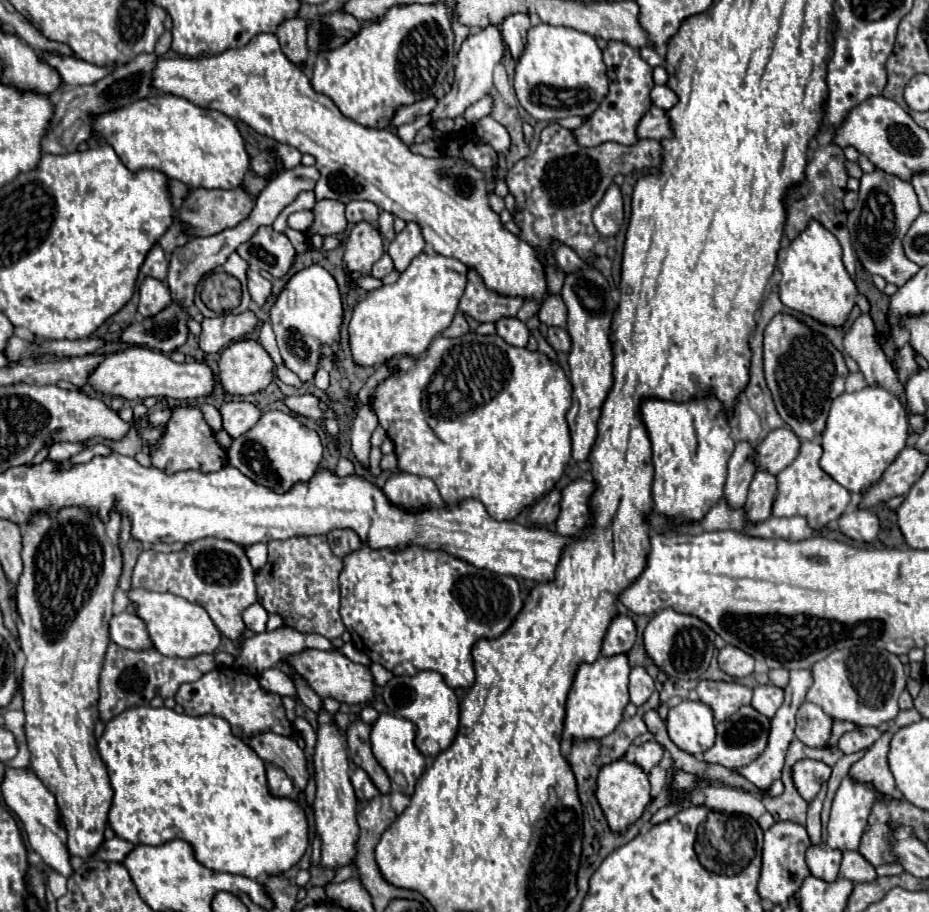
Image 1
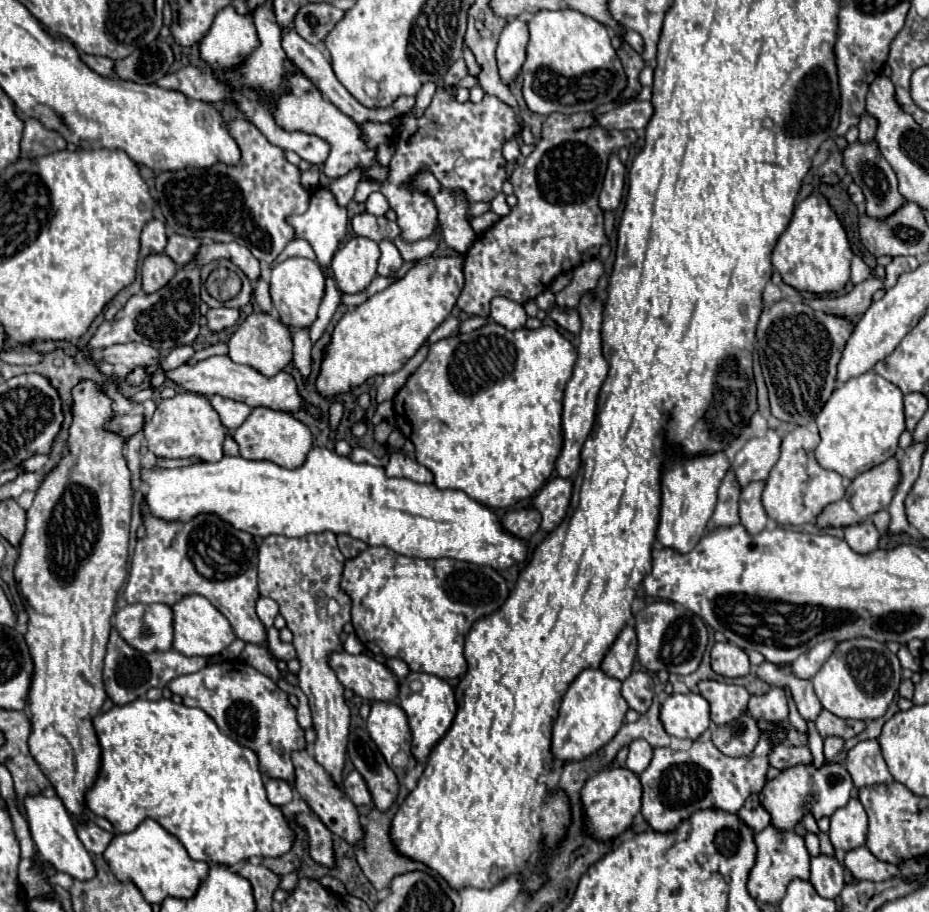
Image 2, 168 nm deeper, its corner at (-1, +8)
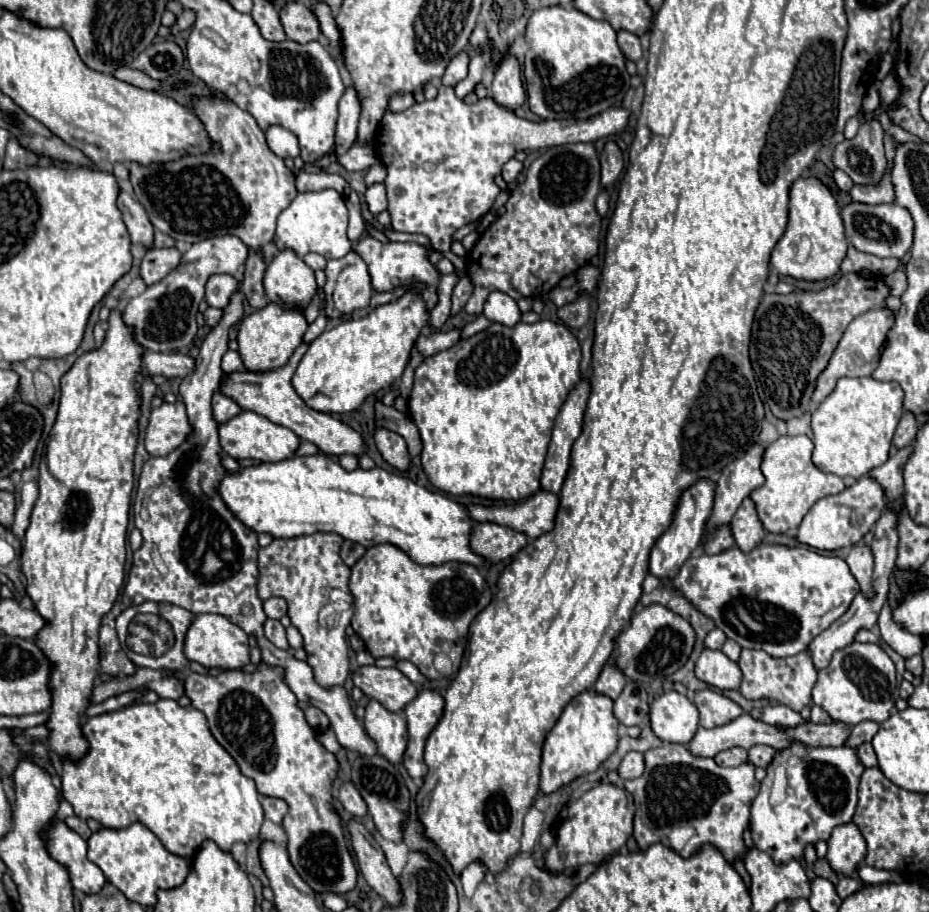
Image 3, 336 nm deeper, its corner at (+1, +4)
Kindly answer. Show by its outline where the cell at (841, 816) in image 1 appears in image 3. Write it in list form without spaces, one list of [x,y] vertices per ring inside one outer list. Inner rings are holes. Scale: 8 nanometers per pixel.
[[[853,821],[837,825],[827,845],[829,845],[829,851],[827,851],[829,865],[833,867],[833,871],[843,875],[855,873],[867,853],[865,839]]]

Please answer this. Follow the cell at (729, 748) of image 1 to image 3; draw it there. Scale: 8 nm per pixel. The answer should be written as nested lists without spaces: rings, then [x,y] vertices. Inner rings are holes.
[[[739,747],[725,749],[723,753],[715,755],[715,761],[719,765],[723,765],[723,767],[737,767],[737,765],[741,765],[741,763],[747,761],[747,749],[739,749]]]

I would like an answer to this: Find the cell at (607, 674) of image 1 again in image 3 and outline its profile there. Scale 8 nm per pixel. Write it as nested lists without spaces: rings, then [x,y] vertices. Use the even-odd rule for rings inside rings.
[[[593,689],[579,693],[571,699],[555,727],[549,731],[543,745],[541,761],[541,791],[553,793],[561,785],[571,783],[575,777],[595,771],[617,747],[619,721],[613,715],[613,699]]]

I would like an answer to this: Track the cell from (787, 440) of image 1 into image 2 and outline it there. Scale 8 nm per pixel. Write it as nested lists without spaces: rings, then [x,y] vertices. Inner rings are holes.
[[[769,429],[765,437],[755,437],[745,443],[745,447],[735,455],[731,471],[737,485],[743,489],[751,481],[765,481],[771,467],[777,463],[781,451],[781,437],[777,431]]]

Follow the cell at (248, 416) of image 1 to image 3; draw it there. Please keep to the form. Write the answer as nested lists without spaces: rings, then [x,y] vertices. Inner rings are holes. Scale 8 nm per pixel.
[[[215,393],[213,395],[213,419],[221,425],[221,423],[227,423],[229,419],[237,417],[241,413],[241,407],[231,401],[229,397],[223,397],[223,393]]]

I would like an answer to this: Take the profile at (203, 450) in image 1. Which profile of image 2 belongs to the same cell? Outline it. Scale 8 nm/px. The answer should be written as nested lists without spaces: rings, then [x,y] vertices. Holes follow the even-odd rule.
[[[183,391],[177,393],[173,399],[163,399],[157,405],[157,411],[153,419],[145,425],[143,433],[147,449],[157,457],[167,457],[167,459],[199,457],[207,463],[213,463],[223,457],[223,441],[229,429],[221,425],[219,415],[215,413],[207,397]]]

